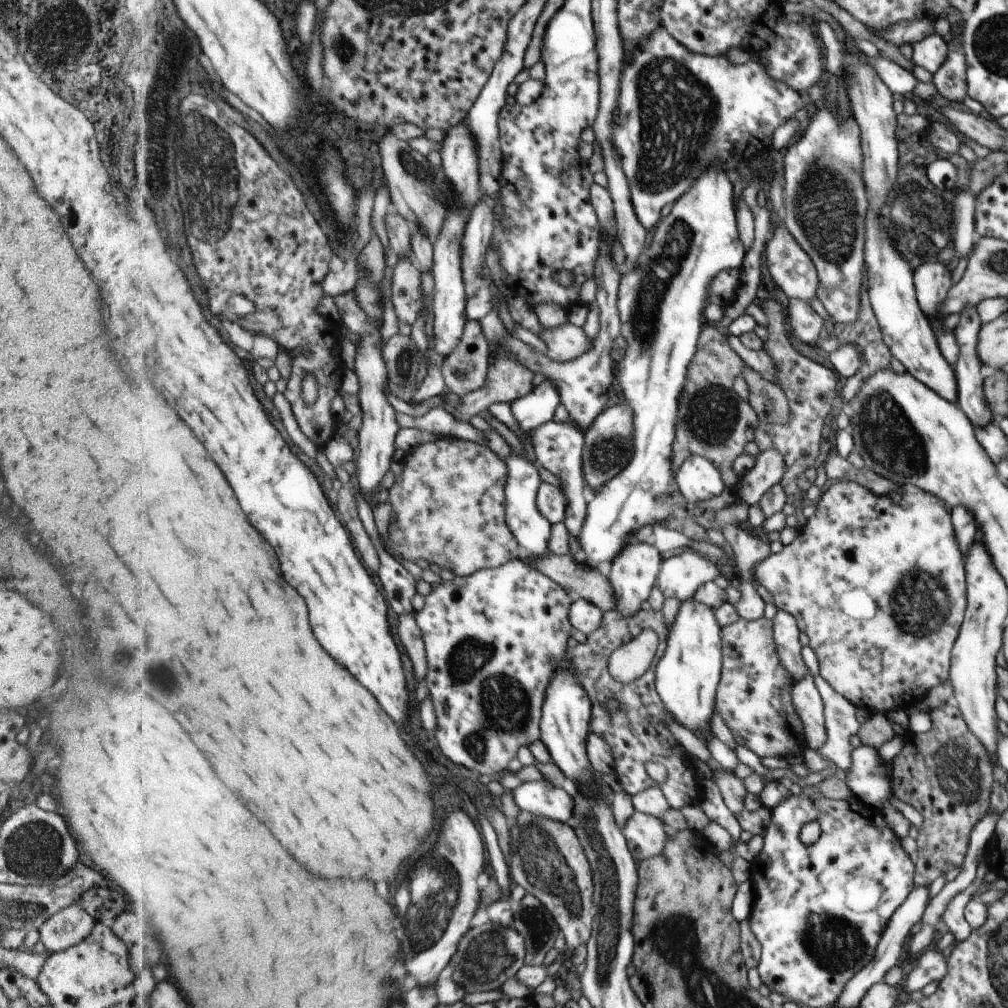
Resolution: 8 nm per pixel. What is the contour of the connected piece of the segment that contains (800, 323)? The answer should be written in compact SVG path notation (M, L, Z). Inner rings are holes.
M788 298L787 316L792 334L805 344L815 344L823 335L823 319L809 307L807 301Z

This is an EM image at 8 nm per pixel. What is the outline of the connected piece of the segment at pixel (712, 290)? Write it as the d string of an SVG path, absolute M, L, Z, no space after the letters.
M731 269L721 271L708 286L708 303L726 308L737 299L742 285L743 270Z

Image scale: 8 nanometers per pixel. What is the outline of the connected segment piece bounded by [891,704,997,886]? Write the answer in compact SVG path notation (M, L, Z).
M943 705L941 708L927 712L932 722L931 729L924 733L912 733L910 730L904 735L903 747L897 752L897 755L891 760L891 776L893 782L893 794L896 798L912 806L923 818L923 827L921 832L918 832L918 837L915 839L918 851L918 885L929 886L931 882L937 882L937 878L941 878L941 874L949 874L949 870L961 870L964 865L965 857L968 856L969 841L971 830L980 822L980 818L990 814L992 786L997 782L997 774L993 774L993 758L990 758L989 751L982 745L982 742L969 730L966 725L965 718L960 713L960 709L951 705Z

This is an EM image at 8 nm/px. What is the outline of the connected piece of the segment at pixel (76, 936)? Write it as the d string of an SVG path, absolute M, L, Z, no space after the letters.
M78 902L55 911L39 928L39 941L49 954L81 942L93 928L94 920Z

